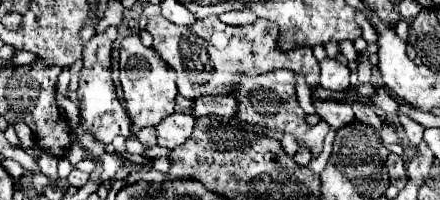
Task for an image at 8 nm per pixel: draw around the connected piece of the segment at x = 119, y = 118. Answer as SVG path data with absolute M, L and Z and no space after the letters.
M111 28L111 30L105 30L103 34L93 36L91 42L85 44L83 68L79 70L79 90L77 90L81 128L105 146L111 144L111 140L115 136L129 138L129 134L131 134L129 132L131 118L123 110L123 106L115 94L115 84L111 80L111 44L115 38L117 38L117 28Z

